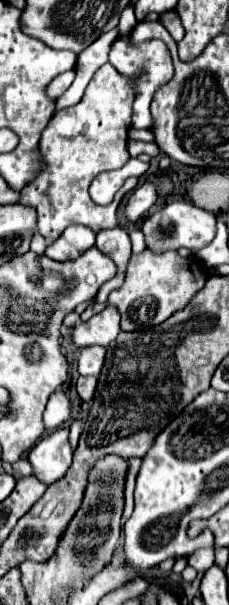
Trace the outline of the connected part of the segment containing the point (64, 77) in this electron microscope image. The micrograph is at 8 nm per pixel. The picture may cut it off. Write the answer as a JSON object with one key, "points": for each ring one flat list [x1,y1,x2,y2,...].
{"points":[[64,71,62,75,58,75,46,89,46,93,52,97,52,99,58,99,74,81,74,71]]}

